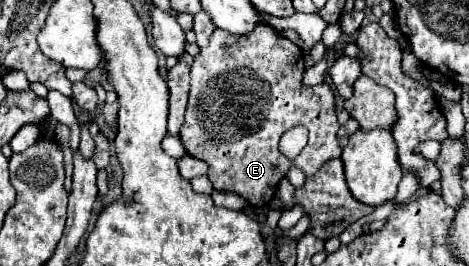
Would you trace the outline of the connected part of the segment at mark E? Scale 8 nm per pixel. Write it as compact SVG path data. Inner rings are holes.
M257 26L255 32L247 36L235 36L219 28L211 34L209 46L201 48L201 54L195 58L191 66L191 94L185 124L181 128L181 142L191 156L205 160L211 166L209 180L215 190L235 192L243 196L247 202L251 202L251 206L255 208L269 204L275 198L279 182L287 176L291 168L291 160L279 152L279 140L287 130L295 126L305 126L309 130L307 146L293 160L293 166L301 168L307 178L321 170L321 166L331 158L341 156L341 148L335 138L339 130L335 94L331 86L325 82L305 86L303 74L305 60L301 48L271 26ZM223 44L231 44L231 56L225 56L221 48Z

